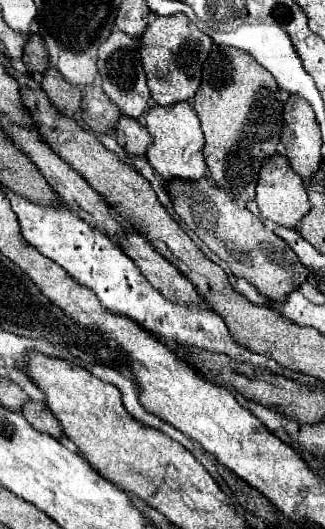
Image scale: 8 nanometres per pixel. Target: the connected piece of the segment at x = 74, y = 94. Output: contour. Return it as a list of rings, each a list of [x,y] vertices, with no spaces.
[[[47,68],[47,72],[43,72],[41,88],[45,90],[51,104],[59,112],[63,112],[67,116],[73,116],[79,110],[81,88],[75,88],[73,84],[67,84],[67,80],[63,80],[63,76],[59,76],[59,72],[55,72],[55,68]]]

